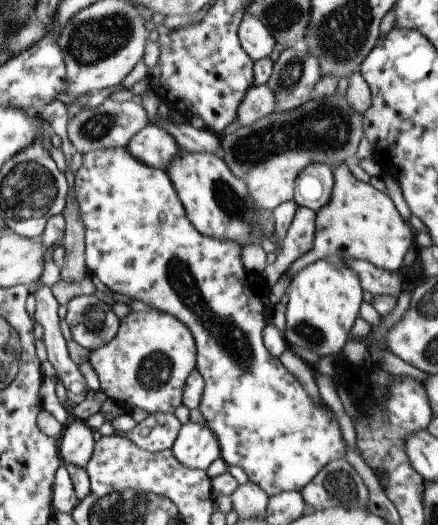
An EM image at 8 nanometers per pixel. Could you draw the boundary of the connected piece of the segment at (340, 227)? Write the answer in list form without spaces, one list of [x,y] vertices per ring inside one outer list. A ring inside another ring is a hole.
[[[343,162],[332,168],[332,177],[333,184],[329,200],[314,212],[314,239],[312,247],[288,266],[286,276],[289,278],[289,282],[296,272],[319,259],[363,259],[383,270],[399,270],[407,248],[415,247],[415,232],[413,229],[409,224],[403,222],[387,193],[376,190],[369,183],[357,180],[357,177],[354,177],[349,170],[348,162]]]

